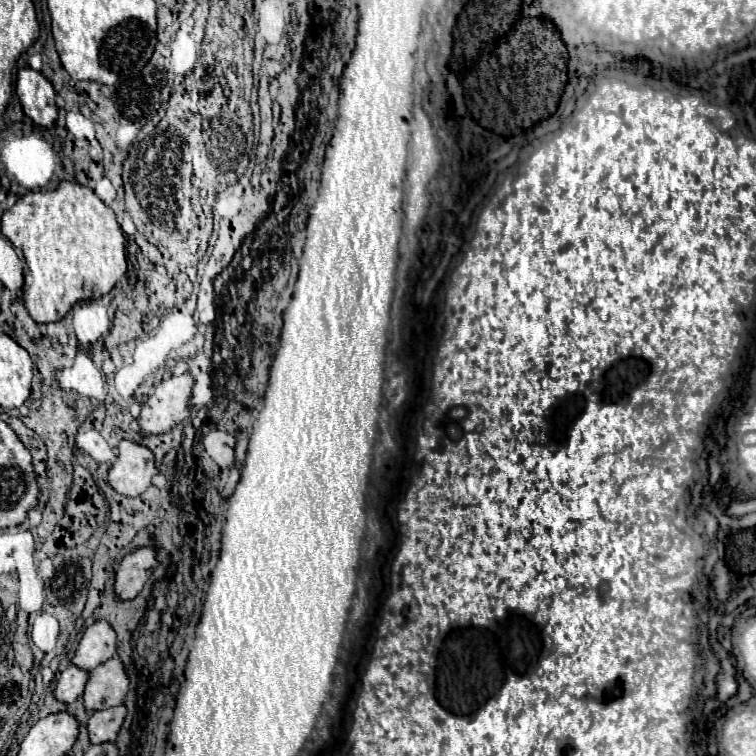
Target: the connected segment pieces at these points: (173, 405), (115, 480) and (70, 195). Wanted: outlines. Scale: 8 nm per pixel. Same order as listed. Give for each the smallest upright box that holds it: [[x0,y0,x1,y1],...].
[[139,373,193,433],[109,439,157,497],[1,181,127,323]]

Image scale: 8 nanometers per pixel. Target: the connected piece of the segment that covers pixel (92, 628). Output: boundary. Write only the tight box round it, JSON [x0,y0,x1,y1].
[73,621,117,671]

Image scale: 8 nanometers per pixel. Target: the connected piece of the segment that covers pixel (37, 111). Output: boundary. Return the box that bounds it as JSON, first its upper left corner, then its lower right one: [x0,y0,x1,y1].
[17,69,57,127]

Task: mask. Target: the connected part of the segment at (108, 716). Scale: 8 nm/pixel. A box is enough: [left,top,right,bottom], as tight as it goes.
[89,705,125,743]

